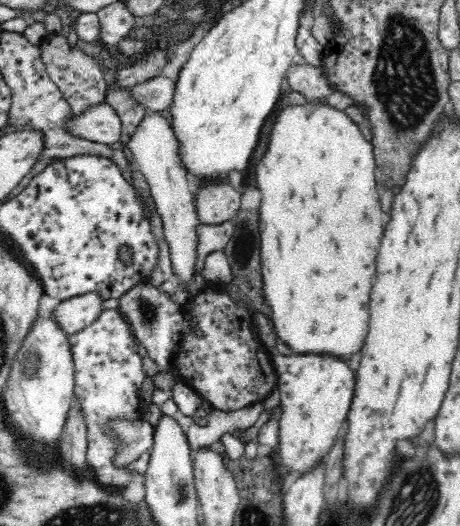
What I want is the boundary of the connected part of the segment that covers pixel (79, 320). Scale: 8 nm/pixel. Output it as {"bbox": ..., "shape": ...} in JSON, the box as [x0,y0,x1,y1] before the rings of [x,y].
{"bbox":[55,291,106,336],"shape":[[[88,291],[64,299],[55,308],[56,321],[70,336],[96,322],[104,312],[104,302],[106,297],[100,291]]]}

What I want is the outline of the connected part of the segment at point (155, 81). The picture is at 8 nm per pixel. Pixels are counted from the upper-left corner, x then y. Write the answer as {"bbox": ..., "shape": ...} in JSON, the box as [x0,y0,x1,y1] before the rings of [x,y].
{"bbox":[130,74,176,111],"shape":[[[162,74],[144,83],[130,87],[134,97],[152,111],[166,110],[174,102],[176,77]]]}

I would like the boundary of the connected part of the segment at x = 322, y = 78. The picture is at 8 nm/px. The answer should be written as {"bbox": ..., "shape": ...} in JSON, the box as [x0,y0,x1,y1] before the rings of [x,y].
{"bbox":[286,62,334,101],"shape":[[[296,62],[287,70],[286,77],[290,84],[290,91],[300,92],[308,101],[326,99],[334,90],[324,74],[322,65],[314,66],[306,62],[301,64]]]}

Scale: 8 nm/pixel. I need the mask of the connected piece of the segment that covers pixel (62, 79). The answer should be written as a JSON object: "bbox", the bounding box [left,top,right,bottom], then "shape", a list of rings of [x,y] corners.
{"bbox":[39,33,106,116],"shape":[[[57,33],[47,34],[39,44],[40,58],[46,67],[49,77],[64,93],[66,101],[70,103],[74,116],[82,116],[88,108],[106,103],[106,78],[100,69],[101,63],[91,55],[82,52],[78,46],[72,46],[66,36]]]}

